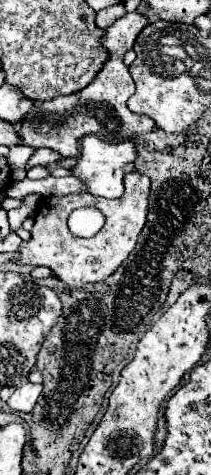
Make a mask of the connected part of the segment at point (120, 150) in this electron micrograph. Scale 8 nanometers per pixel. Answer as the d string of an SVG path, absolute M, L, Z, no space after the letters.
M88 135L82 139L80 145L80 159L78 163L70 169L70 173L84 185L86 193L96 195L96 197L106 197L106 199L118 199L124 193L124 165L132 163L136 159L136 149L130 141L124 143L106 143L94 135Z

